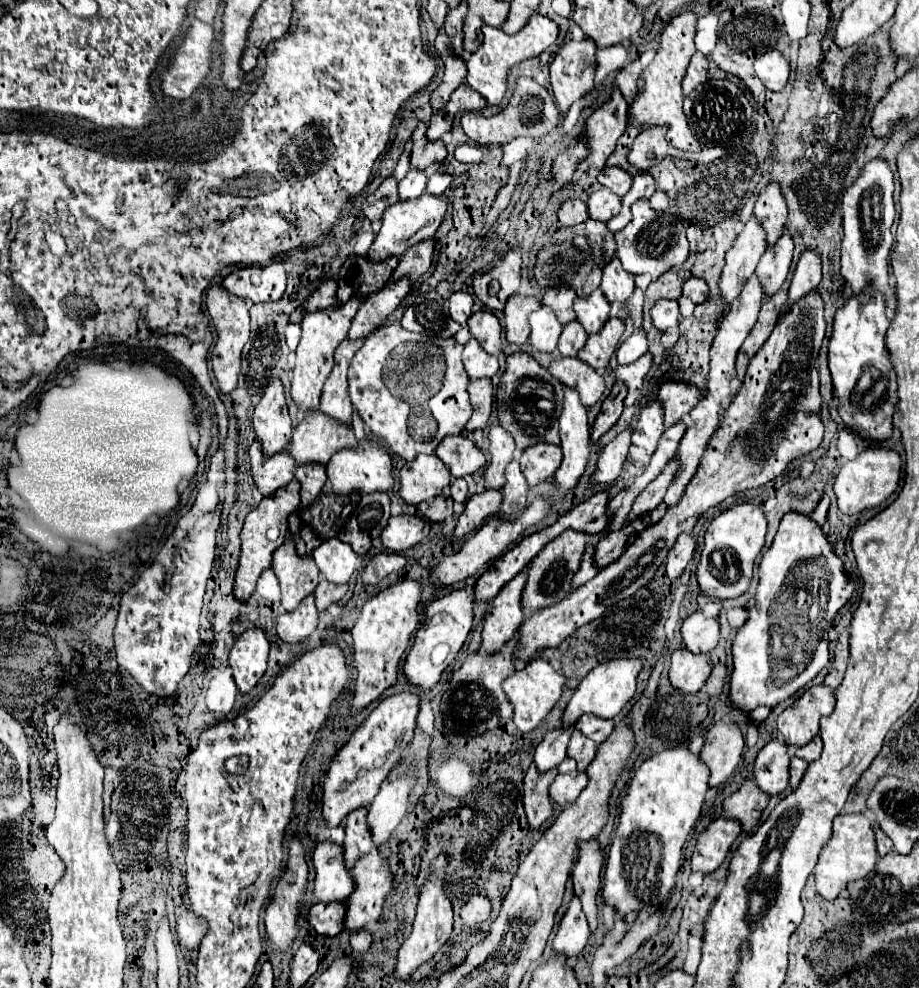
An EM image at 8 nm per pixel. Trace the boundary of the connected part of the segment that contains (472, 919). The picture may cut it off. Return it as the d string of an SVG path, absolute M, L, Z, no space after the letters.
M473 895L467 903L463 903L461 907L461 919L465 925L469 927L477 927L481 925L483 921L489 919L489 913L491 913L491 903L487 897L483 895Z

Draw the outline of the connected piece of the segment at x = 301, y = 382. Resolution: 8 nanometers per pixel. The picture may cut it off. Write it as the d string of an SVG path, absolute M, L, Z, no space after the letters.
M351 297L347 303L333 305L323 311L307 313L301 321L303 325L303 335L297 347L297 361L293 367L293 381L291 381L291 397L297 405L303 405L307 409L317 409L319 407L319 397L321 397L321 387L325 379L329 377L329 371L333 367L333 353L337 345L347 337L351 319L357 313L359 305L363 303L363 297Z

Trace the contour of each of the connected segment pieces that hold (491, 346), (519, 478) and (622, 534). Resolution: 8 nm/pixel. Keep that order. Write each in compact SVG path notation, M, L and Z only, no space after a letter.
M477 311L469 317L469 333L481 343L481 347L497 355L501 351L501 325L491 311Z
M513 459L509 467L505 469L507 483L503 485L503 503L501 503L501 513L505 517L517 517L525 505L527 505L527 491L529 485L519 469L519 459Z
M619 529L619 531L609 531L607 535L599 537L597 545L595 545L595 555L593 555L593 561L599 569L607 567L609 563L613 563L617 557L621 557L621 553L625 551L629 543L629 535L625 529Z

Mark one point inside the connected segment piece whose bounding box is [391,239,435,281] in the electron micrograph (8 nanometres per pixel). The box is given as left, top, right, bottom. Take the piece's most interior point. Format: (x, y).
(417, 260)

